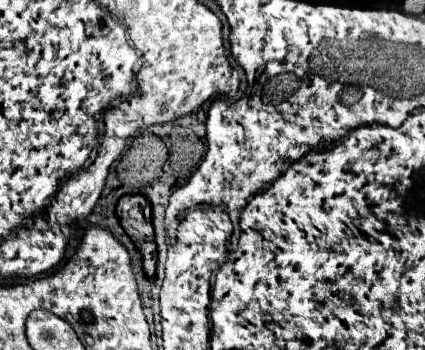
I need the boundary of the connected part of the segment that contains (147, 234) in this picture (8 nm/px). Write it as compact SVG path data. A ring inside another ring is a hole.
M125 195L119 199L117 217L121 227L131 237L139 253L143 255L143 269L147 277L155 277L157 263L157 247L153 241L153 223L151 223L151 201L141 195Z

